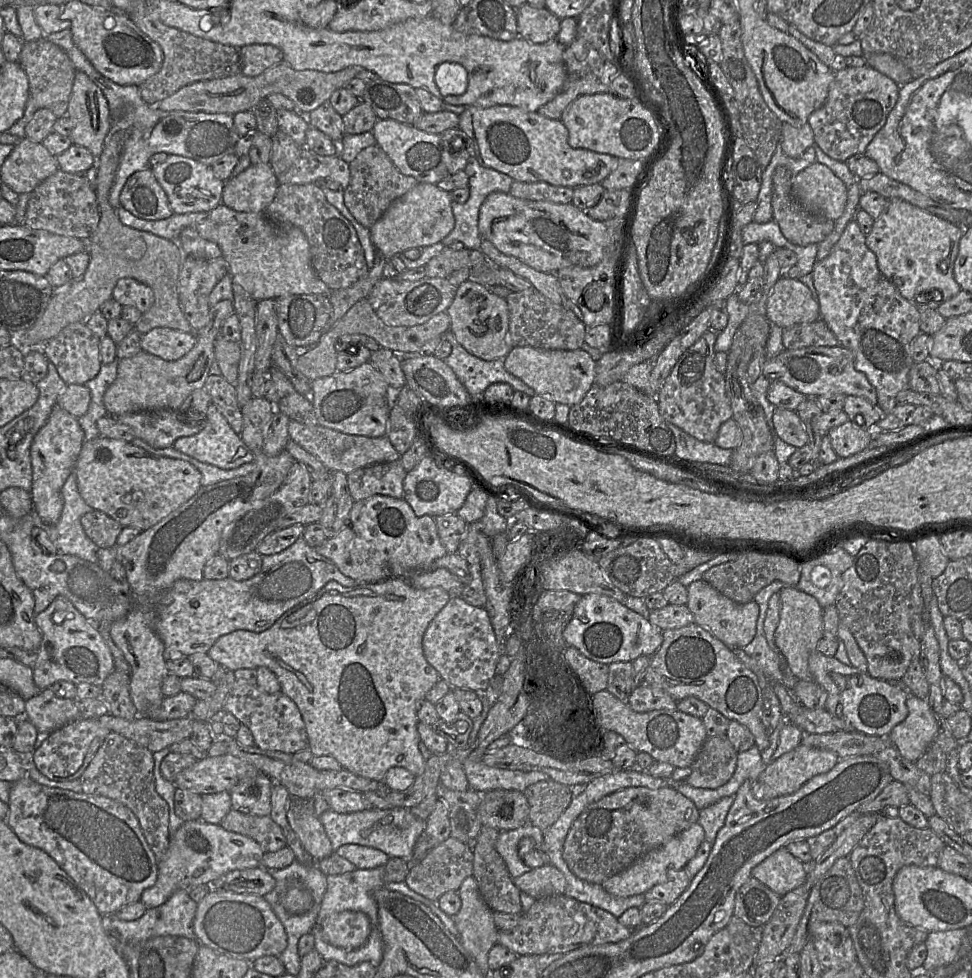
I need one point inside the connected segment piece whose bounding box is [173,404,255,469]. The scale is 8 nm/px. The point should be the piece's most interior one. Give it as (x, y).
(218, 444)

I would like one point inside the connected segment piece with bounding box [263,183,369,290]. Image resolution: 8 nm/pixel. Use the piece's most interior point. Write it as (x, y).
(337, 256)

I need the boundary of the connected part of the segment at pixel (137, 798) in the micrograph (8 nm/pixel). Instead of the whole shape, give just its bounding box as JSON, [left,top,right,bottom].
[80,732,170,861]

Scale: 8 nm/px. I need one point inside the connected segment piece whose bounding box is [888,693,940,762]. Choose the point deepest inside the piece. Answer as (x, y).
(912, 737)

